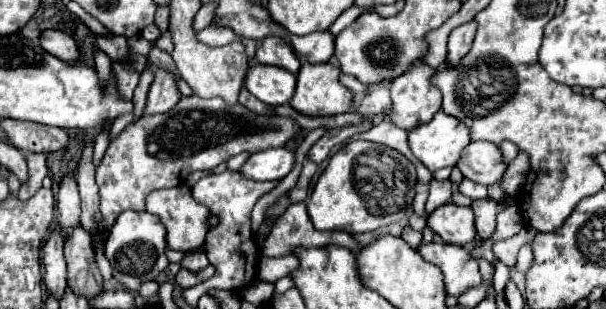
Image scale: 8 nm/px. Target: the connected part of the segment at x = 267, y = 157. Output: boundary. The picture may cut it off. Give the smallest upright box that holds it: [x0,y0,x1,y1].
[241,148,295,182]

